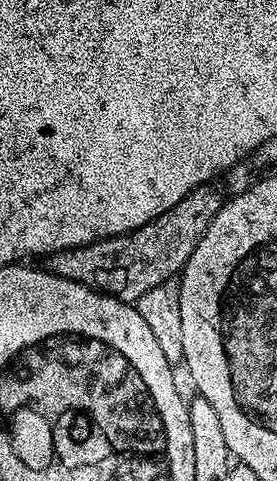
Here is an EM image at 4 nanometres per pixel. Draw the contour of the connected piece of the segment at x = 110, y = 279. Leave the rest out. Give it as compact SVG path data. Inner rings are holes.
M206 184L198 190L192 190L183 196L183 200L179 200L179 204L175 204L175 208L163 212L163 216L143 224L129 234L99 238L91 244L70 250L56 250L47 258L49 273L98 290L100 294L108 294L111 298L118 298L120 302L136 303L143 292L151 292L151 288L163 284L168 278L177 278L185 269L203 232L207 232L211 220L222 208L223 197L213 188Z

